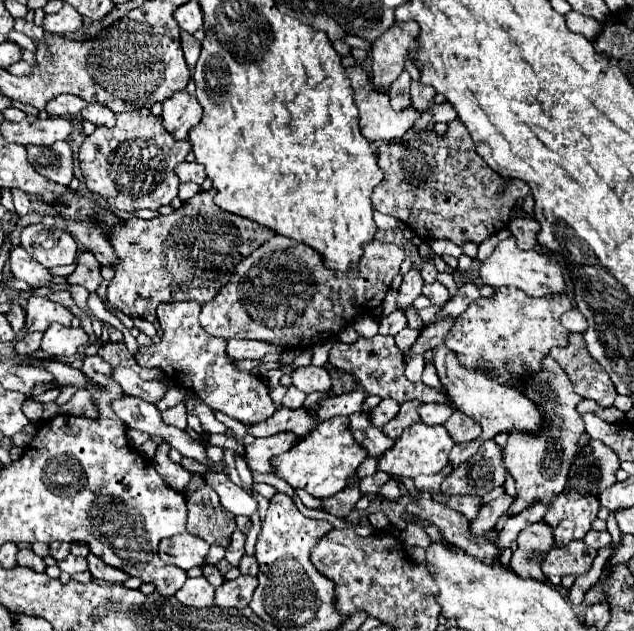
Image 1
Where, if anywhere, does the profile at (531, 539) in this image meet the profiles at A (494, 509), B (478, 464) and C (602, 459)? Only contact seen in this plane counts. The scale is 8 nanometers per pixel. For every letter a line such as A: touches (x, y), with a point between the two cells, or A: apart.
A: apart
B: apart
C: touches (551, 531)

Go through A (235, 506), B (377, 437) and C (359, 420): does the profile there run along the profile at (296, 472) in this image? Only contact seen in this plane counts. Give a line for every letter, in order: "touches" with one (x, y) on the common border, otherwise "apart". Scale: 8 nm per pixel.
A: apart
B: touches (365, 448)
C: touches (351, 432)

